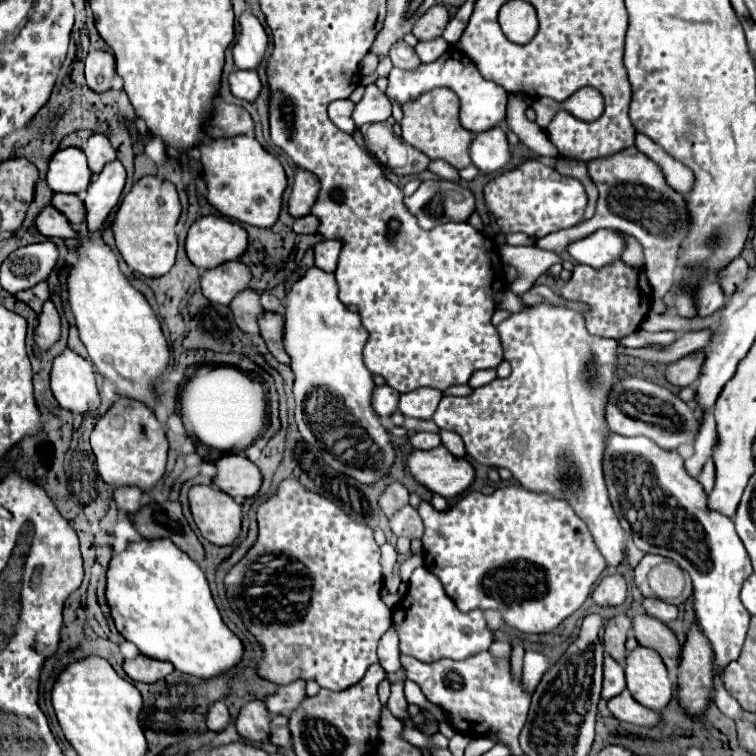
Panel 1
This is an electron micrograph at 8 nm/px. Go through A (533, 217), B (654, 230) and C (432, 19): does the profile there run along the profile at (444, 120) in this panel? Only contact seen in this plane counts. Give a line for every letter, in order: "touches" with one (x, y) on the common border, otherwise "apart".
A: apart
B: apart
C: apart

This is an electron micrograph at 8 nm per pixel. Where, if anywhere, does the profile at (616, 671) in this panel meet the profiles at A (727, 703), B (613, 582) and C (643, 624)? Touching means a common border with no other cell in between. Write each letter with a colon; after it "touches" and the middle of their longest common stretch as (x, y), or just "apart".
A: apart
B: apart
C: apart

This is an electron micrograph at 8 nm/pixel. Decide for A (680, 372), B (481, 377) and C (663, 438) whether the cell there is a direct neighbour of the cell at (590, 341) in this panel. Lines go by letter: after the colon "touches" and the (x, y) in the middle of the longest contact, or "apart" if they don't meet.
A: apart
B: touches (485, 384)
C: touches (606, 405)

